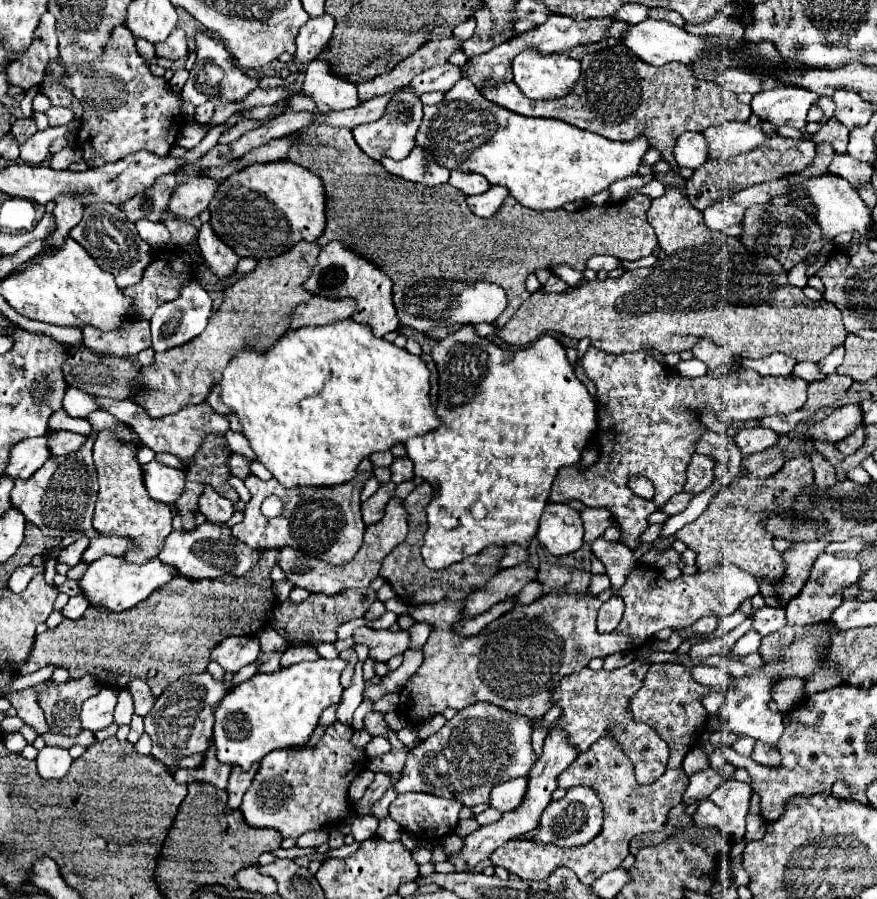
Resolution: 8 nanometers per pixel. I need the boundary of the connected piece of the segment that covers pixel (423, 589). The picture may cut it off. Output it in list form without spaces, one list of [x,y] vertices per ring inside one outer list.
[[[429,482],[419,484],[407,498],[405,504],[409,506],[409,534],[405,542],[395,546],[383,560],[381,566],[381,576],[393,586],[395,594],[405,600],[407,604],[427,604],[427,602],[437,602],[443,598],[449,600],[459,600],[469,596],[475,588],[483,588],[501,568],[499,562],[505,556],[503,546],[489,546],[481,550],[475,556],[469,556],[445,570],[429,570],[421,558],[421,544],[423,544],[423,534],[427,532],[427,512],[425,508],[433,500],[433,486]]]

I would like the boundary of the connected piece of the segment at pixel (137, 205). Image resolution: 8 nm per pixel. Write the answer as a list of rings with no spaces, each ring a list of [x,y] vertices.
[[[167,174],[161,176],[161,180],[157,180],[157,184],[153,184],[149,188],[149,192],[143,192],[141,196],[133,196],[131,200],[125,202],[123,210],[127,214],[127,218],[131,222],[137,222],[139,218],[147,218],[151,222],[159,222],[161,216],[167,212],[169,206],[169,198],[175,190],[175,176]]]

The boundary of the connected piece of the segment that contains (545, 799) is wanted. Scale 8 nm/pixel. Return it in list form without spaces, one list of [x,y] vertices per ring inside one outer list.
[[[553,726],[553,730],[549,732],[547,740],[543,742],[543,754],[539,756],[537,764],[535,764],[535,766],[531,768],[531,772],[529,772],[529,792],[525,794],[525,800],[523,800],[521,808],[517,808],[517,810],[513,810],[513,812],[507,812],[507,814],[501,816],[499,822],[481,826],[481,828],[477,828],[473,834],[465,836],[465,838],[463,838],[463,848],[447,858],[447,862],[455,866],[455,872],[471,872],[479,862],[487,860],[489,854],[491,854],[493,850],[497,850],[503,842],[507,842],[507,840],[511,840],[511,838],[515,838],[515,836],[521,836],[521,834],[533,830],[533,828],[539,824],[541,812],[543,812],[545,806],[551,802],[551,794],[553,794],[553,790],[557,788],[557,784],[555,784],[557,776],[575,760],[575,756],[577,756],[577,748],[575,748],[573,742],[569,740],[569,732]]]

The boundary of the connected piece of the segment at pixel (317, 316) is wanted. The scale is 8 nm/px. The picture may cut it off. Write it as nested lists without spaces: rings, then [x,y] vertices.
[[[313,296],[309,304],[301,304],[297,312],[293,312],[293,320],[289,328],[301,328],[301,326],[321,326],[329,324],[333,320],[343,320],[353,316],[357,310],[357,302],[353,298],[325,298],[325,296]]]

